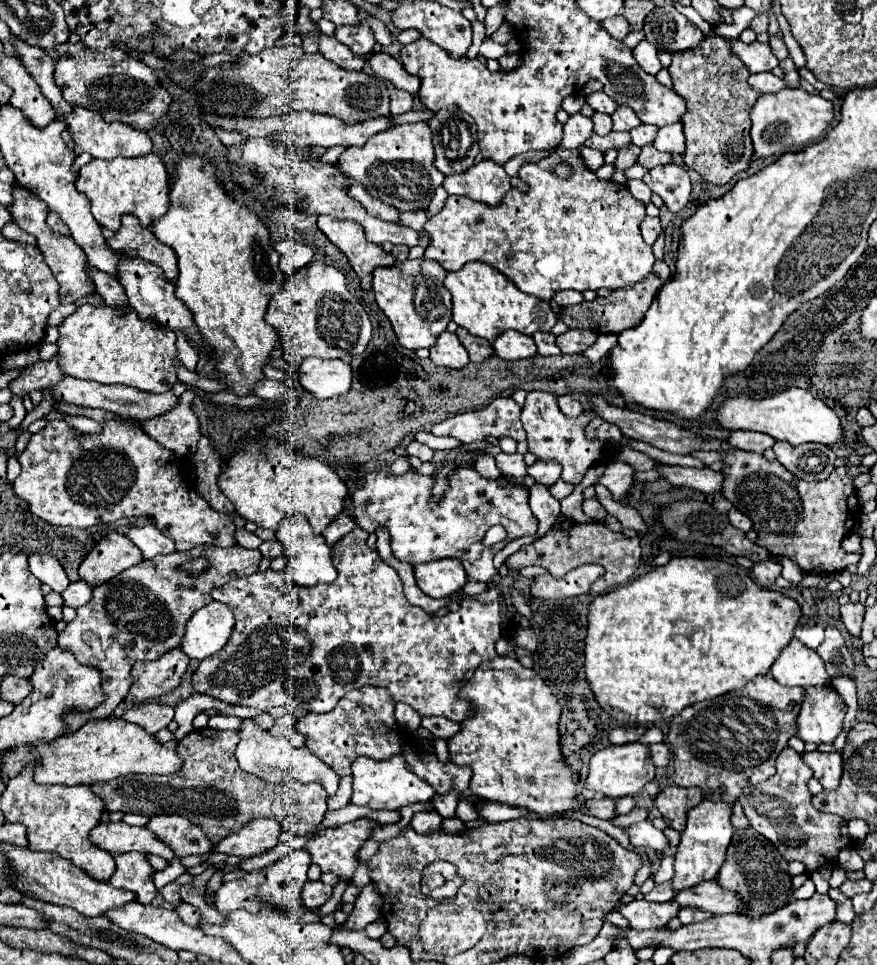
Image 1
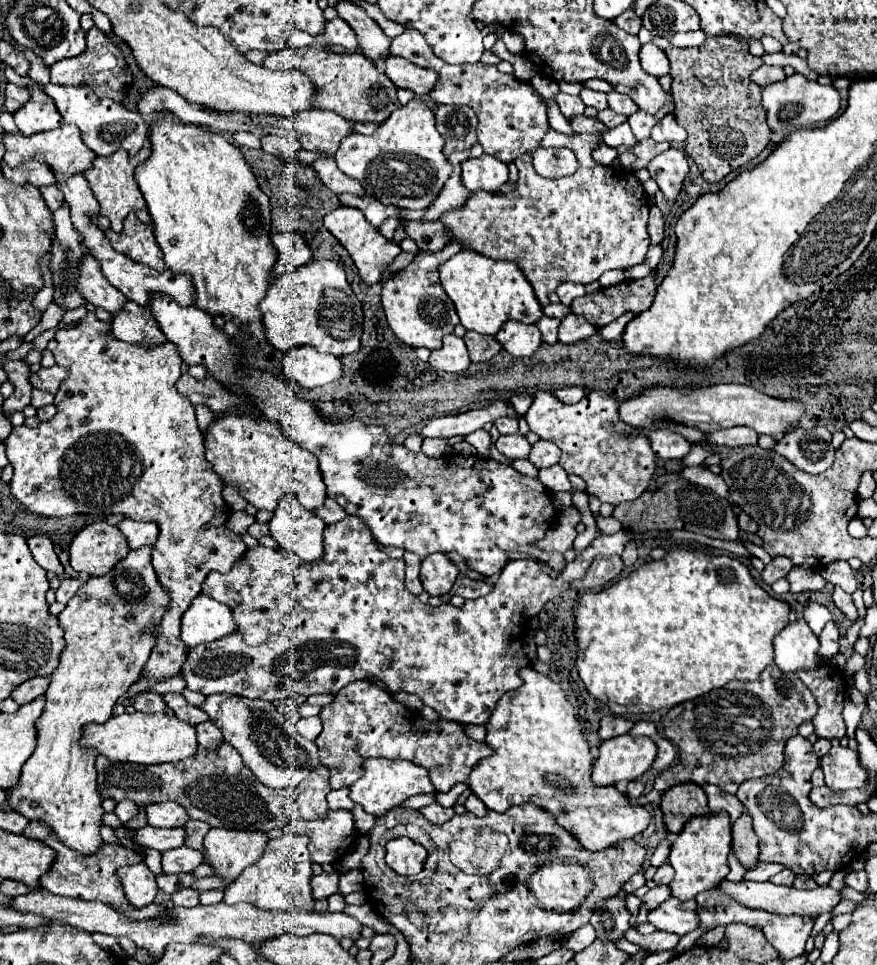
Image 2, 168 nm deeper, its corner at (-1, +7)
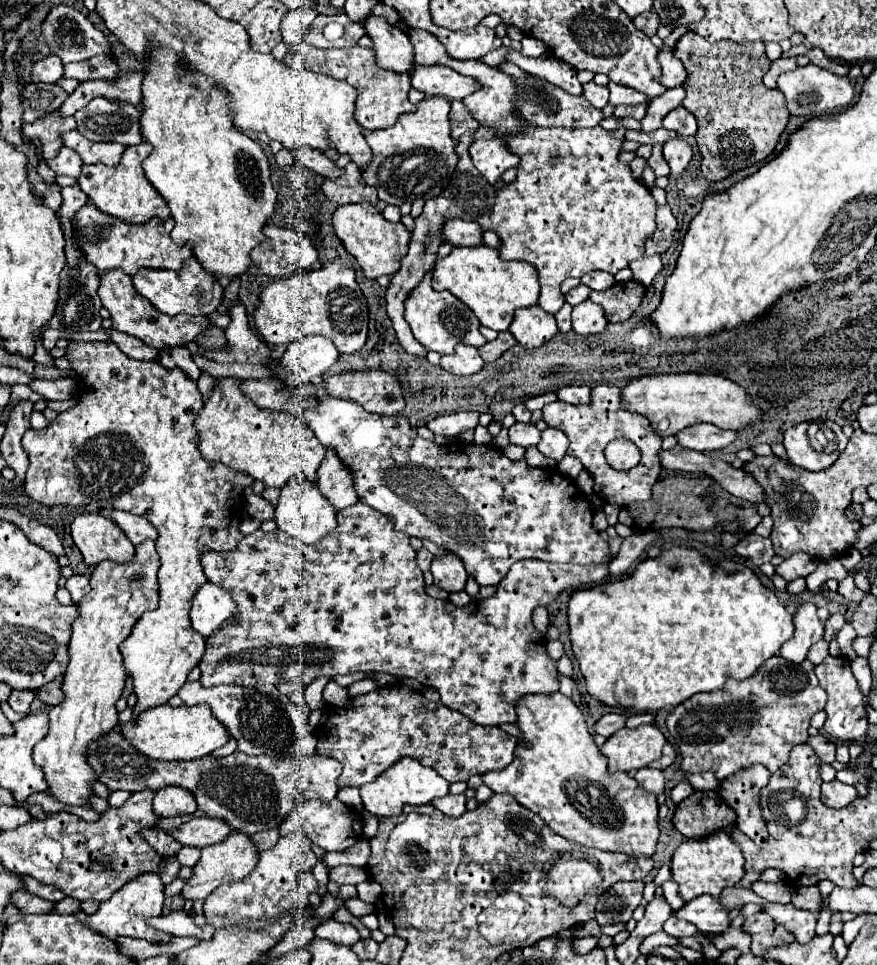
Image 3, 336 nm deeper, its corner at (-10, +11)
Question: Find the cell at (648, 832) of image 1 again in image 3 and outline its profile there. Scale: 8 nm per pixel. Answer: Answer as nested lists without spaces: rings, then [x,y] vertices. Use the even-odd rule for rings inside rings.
[[[561,693],[547,695],[525,695],[517,703],[517,725],[523,729],[531,747],[517,747],[515,763],[483,775],[483,783],[495,793],[513,795],[523,807],[541,815],[541,819],[561,837],[575,841],[583,847],[593,847],[609,853],[625,853],[629,857],[653,857],[659,827],[657,827],[657,795],[645,791],[633,777],[625,781],[625,775],[617,779],[607,773],[607,761],[599,753],[593,735],[587,731],[585,717],[577,705]]]

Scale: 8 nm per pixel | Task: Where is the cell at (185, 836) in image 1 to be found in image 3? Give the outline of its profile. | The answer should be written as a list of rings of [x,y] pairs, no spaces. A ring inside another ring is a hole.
[[[161,787],[161,791],[155,793],[153,809],[161,817],[175,817],[185,813],[195,813],[197,803],[195,797],[181,787]]]

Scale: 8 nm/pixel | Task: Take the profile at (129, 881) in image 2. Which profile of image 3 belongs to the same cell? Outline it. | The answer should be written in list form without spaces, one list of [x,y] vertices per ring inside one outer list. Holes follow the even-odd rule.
[[[145,873],[139,875],[137,879],[129,881],[121,891],[117,891],[111,899],[103,901],[97,909],[97,913],[87,915],[85,919],[85,927],[93,929],[93,933],[109,937],[111,941],[115,941],[117,937],[133,937],[133,939],[147,939],[149,943],[169,943],[173,939],[173,935],[161,933],[153,927],[149,927],[147,919],[149,917],[159,917],[161,915],[161,907],[163,907],[163,881],[159,875],[155,873]]]

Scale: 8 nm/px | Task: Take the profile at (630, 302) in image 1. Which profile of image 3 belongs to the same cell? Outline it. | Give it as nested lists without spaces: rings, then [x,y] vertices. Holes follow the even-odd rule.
[[[637,281],[615,283],[607,291],[593,291],[591,301],[599,303],[605,309],[605,315],[611,323],[621,323],[633,315],[645,295],[645,287]]]

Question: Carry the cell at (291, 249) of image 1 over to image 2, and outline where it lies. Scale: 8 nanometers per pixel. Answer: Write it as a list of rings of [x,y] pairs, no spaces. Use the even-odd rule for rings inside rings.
[[[276,233],[270,239],[278,251],[274,275],[290,273],[290,271],[306,265],[312,259],[312,251],[310,251],[308,243],[298,233]]]

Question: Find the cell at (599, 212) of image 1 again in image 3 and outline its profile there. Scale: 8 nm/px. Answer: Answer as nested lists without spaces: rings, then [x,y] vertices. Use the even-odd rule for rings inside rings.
[[[529,125],[529,129],[521,129],[521,133],[517,133],[517,137],[509,137],[507,147],[515,155],[519,155],[519,159],[521,159],[519,161],[519,167],[517,167],[517,179],[497,191],[495,207],[491,209],[489,215],[485,215],[485,217],[479,219],[479,225],[483,229],[495,231],[501,237],[501,241],[503,241],[501,243],[501,249],[499,249],[501,259],[507,259],[507,261],[525,261],[525,263],[529,263],[529,265],[533,265],[537,269],[537,273],[539,273],[539,285],[541,285],[539,307],[545,309],[547,313],[557,313],[561,309],[561,305],[565,303],[563,293],[561,293],[561,283],[567,277],[581,277],[581,275],[585,275],[589,271],[607,271],[607,273],[615,275],[617,271],[625,269],[633,259],[643,257],[645,239],[649,235],[653,235],[653,231],[655,231],[655,209],[657,209],[657,205],[655,205],[655,201],[651,197],[651,191],[641,181],[637,181],[631,175],[629,165],[617,161],[617,155],[621,151],[623,141],[625,141],[625,129],[605,131],[599,125],[597,127],[591,127],[591,129],[585,129],[585,127],[583,129],[571,129],[571,127],[533,127],[533,125]]]

